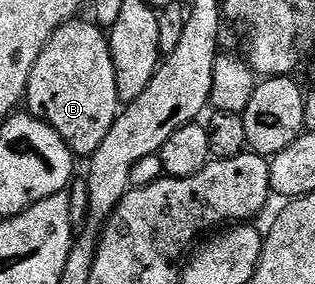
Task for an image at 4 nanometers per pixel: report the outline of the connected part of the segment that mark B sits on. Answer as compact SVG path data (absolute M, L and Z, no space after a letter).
M79 20L66 21L49 39L49 43L45 43L29 75L25 105L31 116L40 118L53 126L57 135L61 135L61 139L70 147L76 158L87 159L97 151L97 147L101 147L101 139L109 135L115 118L121 112L121 102L117 95L117 75L113 67L108 34L90 20L87 20L88 22Z

